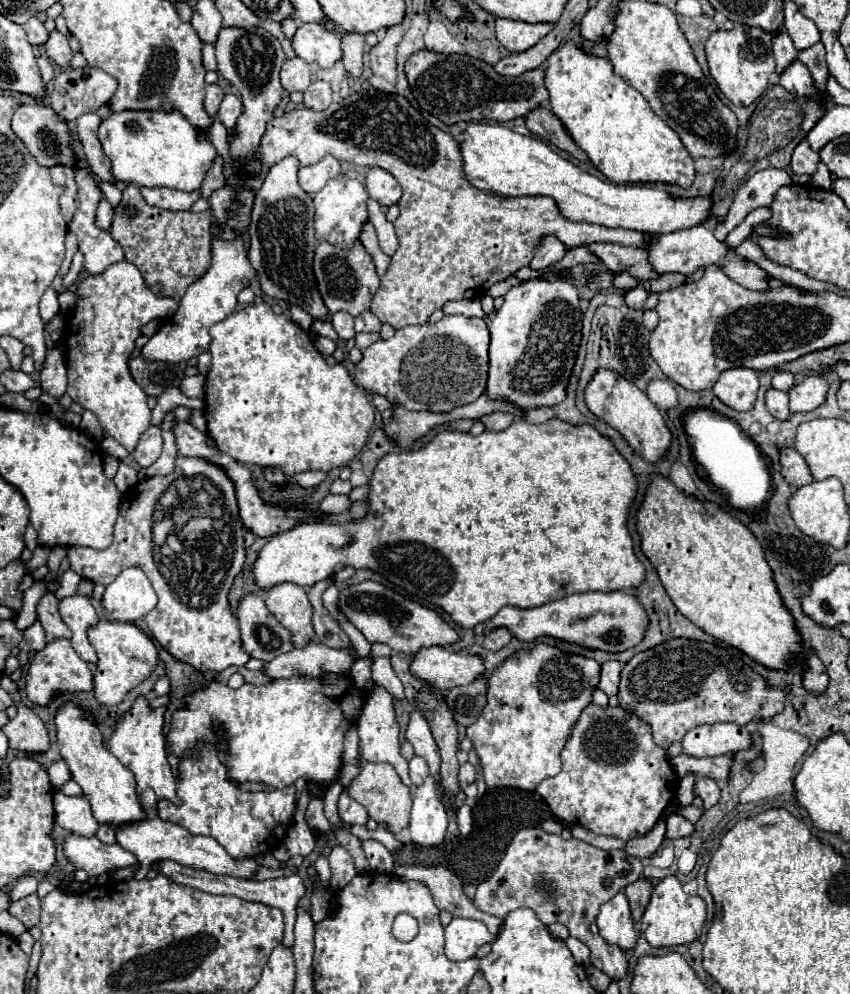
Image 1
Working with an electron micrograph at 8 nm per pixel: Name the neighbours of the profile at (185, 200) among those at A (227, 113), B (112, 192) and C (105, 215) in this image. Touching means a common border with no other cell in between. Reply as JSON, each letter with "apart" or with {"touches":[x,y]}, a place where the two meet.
{"A":"apart","B":"apart","C":"apart"}

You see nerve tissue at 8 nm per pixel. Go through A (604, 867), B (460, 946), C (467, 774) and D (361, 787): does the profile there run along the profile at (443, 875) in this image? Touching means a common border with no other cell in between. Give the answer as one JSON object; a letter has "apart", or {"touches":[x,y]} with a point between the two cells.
{"A":{"touches":[485,911]},"B":{"touches":[477,920]},"C":"apart","D":"apart"}

